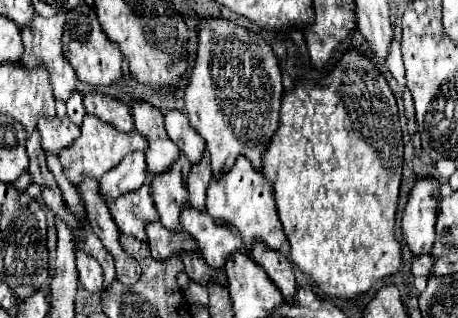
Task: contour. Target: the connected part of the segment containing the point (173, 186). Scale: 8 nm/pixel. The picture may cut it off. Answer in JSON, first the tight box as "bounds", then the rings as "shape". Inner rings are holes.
{"bounds":[151,153,189,231],"shape":[[[181,153],[181,157],[173,163],[169,171],[153,179],[151,191],[155,207],[161,215],[163,227],[171,231],[179,231],[179,215],[185,207],[189,207],[189,193],[185,189],[185,175],[189,175],[189,159]]]}

